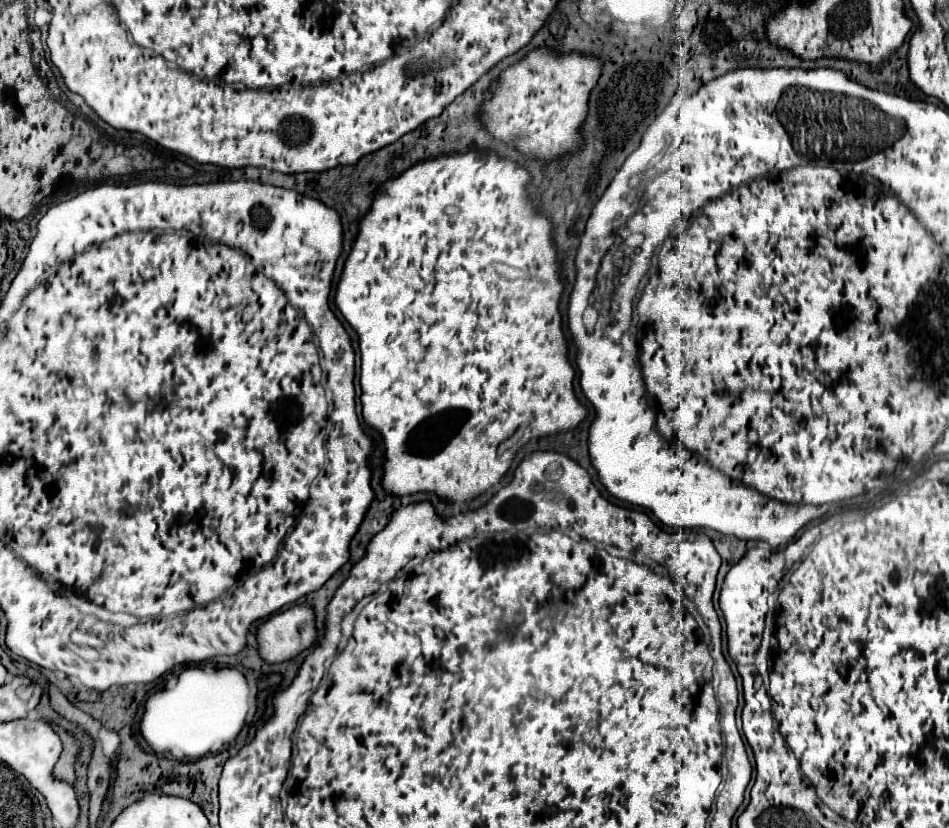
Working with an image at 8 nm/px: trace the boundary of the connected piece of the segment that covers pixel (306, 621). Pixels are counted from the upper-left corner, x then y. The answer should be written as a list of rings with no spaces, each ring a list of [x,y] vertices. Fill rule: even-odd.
[[[306,603],[272,615],[256,633],[262,659],[268,663],[280,663],[308,649],[316,641],[314,623],[314,607]]]

